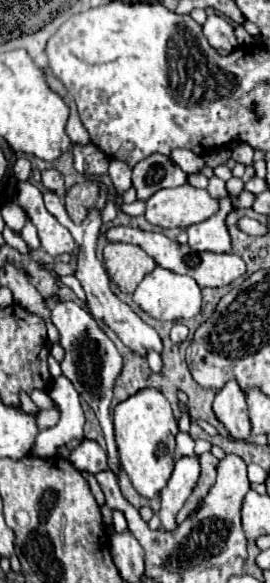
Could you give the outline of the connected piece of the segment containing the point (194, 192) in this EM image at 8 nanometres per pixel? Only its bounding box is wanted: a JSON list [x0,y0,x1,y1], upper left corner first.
[146,185,218,229]

